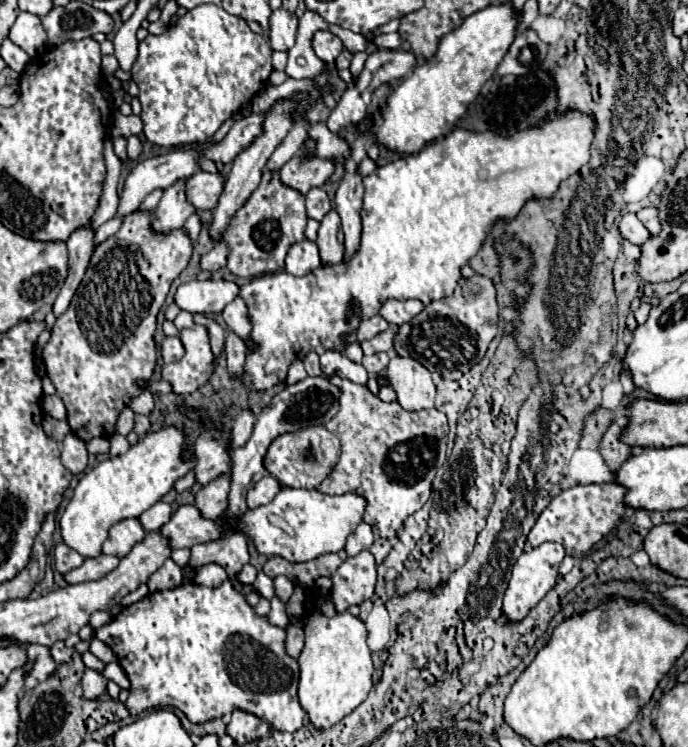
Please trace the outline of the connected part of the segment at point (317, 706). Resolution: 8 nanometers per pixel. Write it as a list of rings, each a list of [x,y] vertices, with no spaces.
[[[350,612],[336,614],[332,618],[320,614],[310,616],[306,626],[306,642],[298,656],[300,684],[298,700],[308,712],[308,720],[314,728],[326,730],[338,724],[344,716],[352,714],[372,690],[372,658],[366,644],[366,626]]]

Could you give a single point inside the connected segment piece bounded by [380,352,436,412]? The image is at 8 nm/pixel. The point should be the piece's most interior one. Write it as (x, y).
(413, 384)

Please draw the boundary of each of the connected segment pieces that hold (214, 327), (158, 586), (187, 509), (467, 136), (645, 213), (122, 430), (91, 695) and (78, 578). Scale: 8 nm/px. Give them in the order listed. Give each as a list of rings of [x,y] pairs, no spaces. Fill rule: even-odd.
[[[194,316],[194,322],[196,324],[206,324],[206,328],[210,332],[210,344],[212,344],[212,352],[214,352],[214,362],[218,362],[218,358],[220,358],[220,354],[224,350],[224,338],[226,338],[224,330],[214,320],[210,320],[206,316]]]
[[[168,558],[148,580],[150,592],[170,590],[170,588],[176,588],[180,584],[182,584],[182,568],[172,558]]]
[[[180,506],[158,532],[168,540],[172,550],[192,548],[194,544],[202,544],[206,540],[216,540],[218,536],[222,536],[220,518],[206,520],[194,506]]]
[[[568,110],[566,114],[550,114],[542,126],[520,130],[510,138],[456,128],[448,136],[426,144],[420,154],[410,154],[376,168],[364,178],[362,244],[350,262],[320,266],[300,278],[288,272],[264,274],[240,288],[252,318],[252,340],[258,344],[258,350],[248,350],[242,380],[258,390],[266,390],[284,382],[288,366],[294,360],[304,360],[308,352],[342,350],[342,334],[356,330],[360,320],[374,316],[390,298],[414,298],[428,304],[452,296],[460,280],[460,266],[480,250],[490,226],[496,220],[512,220],[530,198],[550,198],[566,176],[572,176],[590,160],[590,140],[594,140],[594,120],[582,112]],[[354,302],[360,304],[360,312],[356,320],[350,320]]]
[[[644,208],[636,216],[640,218],[640,222],[648,228],[648,232],[652,236],[656,236],[660,232],[660,218],[658,218],[658,210],[656,208]]]
[[[124,408],[120,418],[118,418],[118,424],[116,424],[116,434],[128,434],[132,428],[134,428],[134,412],[130,408]]]
[[[86,670],[82,676],[82,690],[86,700],[96,700],[106,692],[108,680],[98,670]]]
[[[100,554],[96,558],[88,558],[84,560],[82,566],[70,570],[68,574],[64,574],[64,580],[68,584],[80,584],[86,580],[98,580],[102,576],[106,576],[108,572],[112,572],[118,566],[118,558],[116,556],[108,556],[108,554]]]

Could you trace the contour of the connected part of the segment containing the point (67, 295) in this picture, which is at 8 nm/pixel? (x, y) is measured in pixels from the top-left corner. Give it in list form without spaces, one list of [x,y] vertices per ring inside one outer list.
[[[86,224],[86,226],[76,228],[70,234],[70,238],[66,240],[68,252],[70,252],[70,262],[68,262],[70,270],[68,270],[68,278],[66,278],[66,282],[64,282],[60,294],[58,294],[56,302],[54,302],[54,310],[52,312],[54,312],[56,318],[66,312],[74,292],[78,290],[78,286],[82,282],[82,276],[84,276],[84,272],[86,272],[86,268],[90,264],[94,248],[96,248],[94,234],[96,234],[96,230],[90,224]]]

